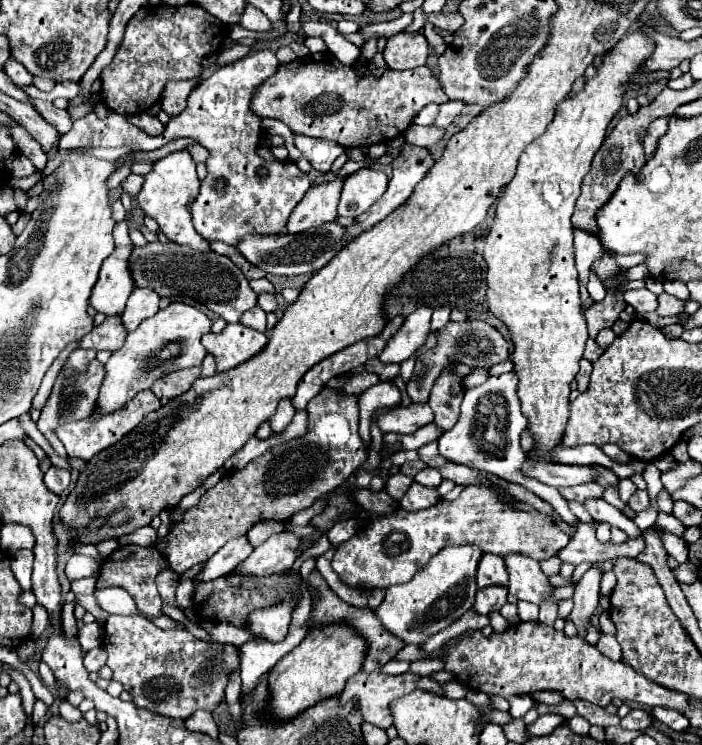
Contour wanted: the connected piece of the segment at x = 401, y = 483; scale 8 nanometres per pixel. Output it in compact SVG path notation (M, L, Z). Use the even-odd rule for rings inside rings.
M397 473L388 479L385 491L395 501L400 501L412 482L414 482L414 478Z

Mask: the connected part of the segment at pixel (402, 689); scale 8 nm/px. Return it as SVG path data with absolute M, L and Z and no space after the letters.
M358 672L354 674L352 678L348 678L346 682L346 688L340 692L338 696L338 702L344 706L352 700L358 702L358 708L354 712L360 712L364 722L370 722L378 728L388 728L392 726L392 714L388 710L388 704L394 700L394 698L400 698L400 696L406 696L414 690L430 690L430 692L436 692L436 694L442 694L438 682L434 682L432 678L422 678L422 676L414 676L414 674L398 674L398 676L390 676L390 674L384 674L384 672Z

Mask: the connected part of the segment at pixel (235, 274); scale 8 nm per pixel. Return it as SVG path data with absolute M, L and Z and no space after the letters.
M154 242L144 248L134 248L130 258L130 272L136 286L150 288L168 298L186 296L198 300L226 322L238 322L240 314L254 308L258 302L258 296L248 286L248 280L230 258L216 252L192 250L190 246L178 246L174 242Z

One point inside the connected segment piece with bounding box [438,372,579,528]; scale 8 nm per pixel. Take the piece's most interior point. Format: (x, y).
(486, 437)

